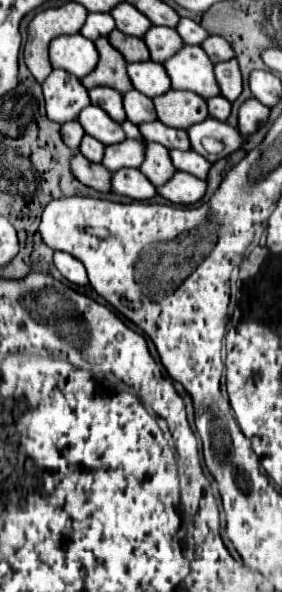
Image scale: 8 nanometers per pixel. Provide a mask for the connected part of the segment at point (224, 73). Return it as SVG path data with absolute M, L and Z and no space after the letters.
M231 59L231 61L225 61L225 63L217 63L215 65L215 77L217 77L217 83L221 87L223 97L233 103L243 91L243 79L241 79L241 71L239 71L237 59Z

